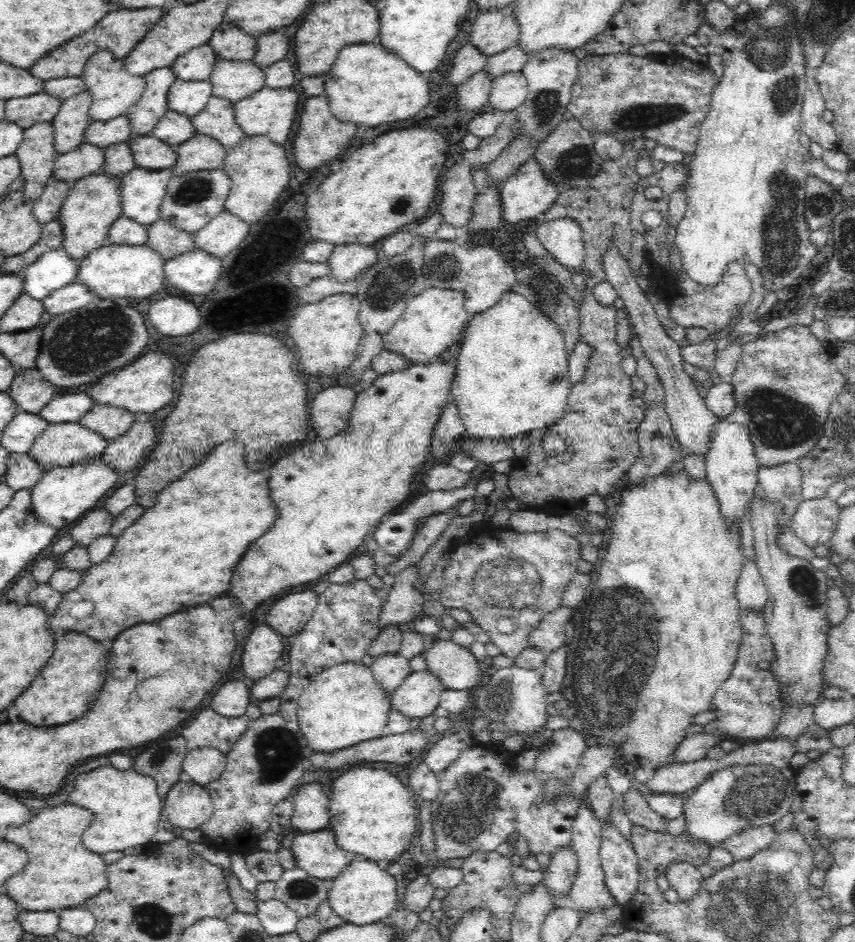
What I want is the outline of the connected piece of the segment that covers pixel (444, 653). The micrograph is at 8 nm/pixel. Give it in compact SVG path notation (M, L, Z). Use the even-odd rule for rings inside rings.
M438 639L425 653L428 669L440 679L445 690L466 690L479 686L486 669L472 651L452 639Z

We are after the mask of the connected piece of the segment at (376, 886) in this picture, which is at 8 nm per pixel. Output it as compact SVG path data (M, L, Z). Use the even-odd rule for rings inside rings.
M356 858L335 879L329 881L327 901L334 913L342 917L346 923L364 926L385 921L398 906L396 879L382 866L383 864L374 864L372 860Z

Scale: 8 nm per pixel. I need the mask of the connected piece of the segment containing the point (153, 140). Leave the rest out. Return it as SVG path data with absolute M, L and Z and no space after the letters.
M151 134L130 141L132 141L132 156L137 167L154 171L156 169L172 170L178 162L176 146L166 144Z

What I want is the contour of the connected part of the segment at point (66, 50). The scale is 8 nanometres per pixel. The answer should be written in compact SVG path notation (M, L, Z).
M120 8L108 12L88 30L73 36L65 43L54 47L47 55L39 58L28 71L47 81L56 77L81 76L89 58L98 50L108 49L118 59L126 58L137 44L152 30L152 27L167 14L166 8Z

